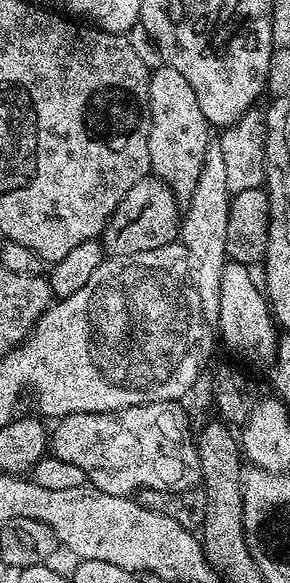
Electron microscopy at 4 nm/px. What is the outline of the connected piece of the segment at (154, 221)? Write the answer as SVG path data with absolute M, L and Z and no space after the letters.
M150 174L145 176L119 202L119 206L111 214L111 218L105 222L105 230L99 239L108 255L130 256L131 254L143 254L147 250L159 250L159 246L167 246L178 239L181 227L179 215L179 201L165 183Z

